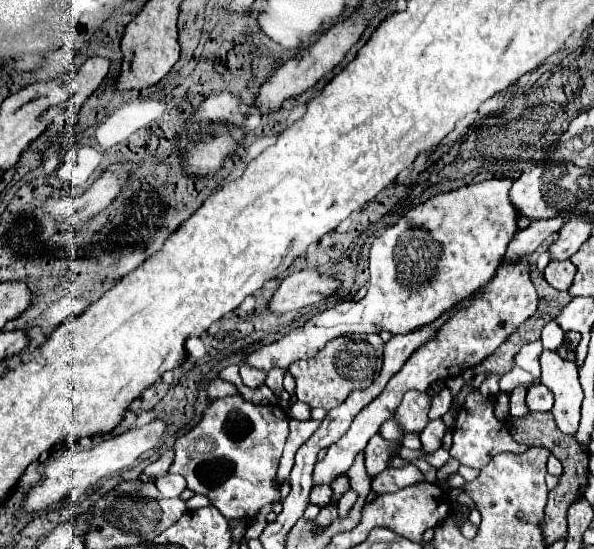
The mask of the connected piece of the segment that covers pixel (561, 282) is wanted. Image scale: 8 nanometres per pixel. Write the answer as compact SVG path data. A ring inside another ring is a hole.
M552 260L546 270L544 278L546 282L556 290L568 290L576 274L576 266L570 260Z

